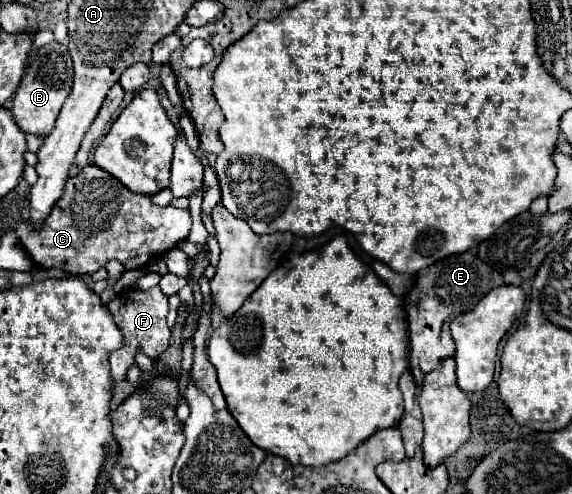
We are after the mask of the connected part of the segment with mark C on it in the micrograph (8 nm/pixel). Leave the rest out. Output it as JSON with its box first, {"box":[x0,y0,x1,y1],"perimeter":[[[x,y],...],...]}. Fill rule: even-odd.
{"box":[16,164,190,274],"perimeter":[[[88,164],[82,168],[82,172],[74,178],[68,178],[62,198],[52,208],[50,216],[42,224],[40,230],[30,230],[30,224],[22,222],[16,228],[16,234],[26,248],[32,262],[44,270],[50,268],[62,268],[70,274],[94,274],[96,270],[104,268],[108,260],[118,260],[124,270],[136,270],[146,266],[152,258],[162,256],[170,248],[174,248],[180,240],[188,238],[190,234],[190,212],[180,210],[174,206],[156,206],[150,196],[146,194],[134,194],[126,186],[122,186],[112,174],[104,172],[102,168]]]}

